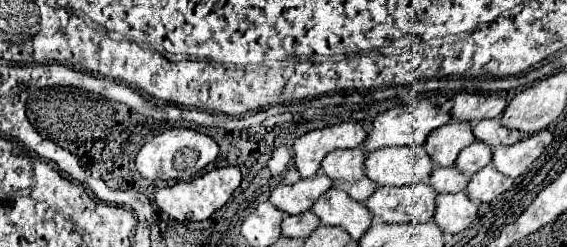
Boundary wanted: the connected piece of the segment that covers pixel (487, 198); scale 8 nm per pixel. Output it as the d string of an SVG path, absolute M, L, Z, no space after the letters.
M489 164L471 176L471 182L469 182L465 194L477 204L491 202L493 198L503 194L511 184L513 184L513 178L503 176L495 166Z

